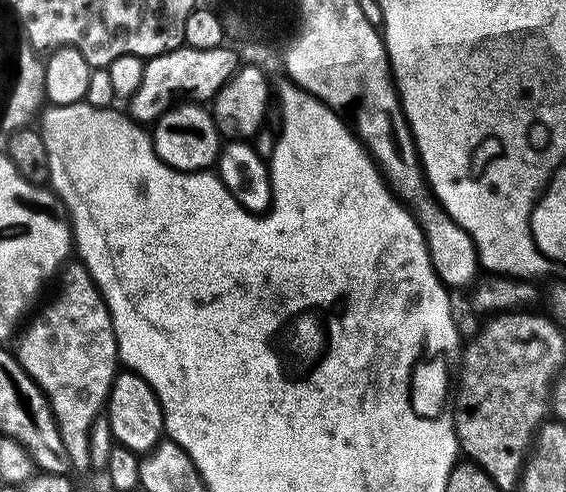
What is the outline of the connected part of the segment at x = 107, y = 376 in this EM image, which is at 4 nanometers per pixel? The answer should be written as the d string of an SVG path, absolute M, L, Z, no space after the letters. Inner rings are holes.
M81 264L67 265L61 275L62 287L58 295L35 316L29 319L30 327L21 331L22 339L18 342L16 355L19 363L27 370L28 376L42 388L47 400L56 408L56 417L60 436L63 437L64 447L67 449L75 467L89 467L89 430L98 414L103 413L106 399L110 396L110 389L114 377L120 372L118 357L118 341L112 324L110 309L106 306L104 296L98 291L94 278Z

